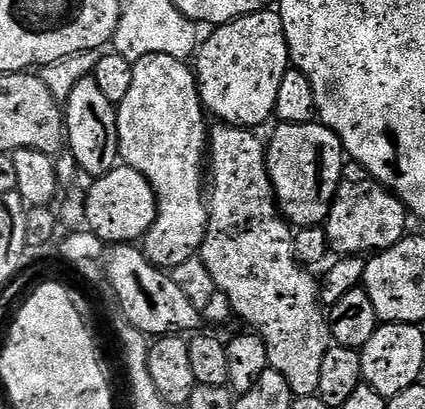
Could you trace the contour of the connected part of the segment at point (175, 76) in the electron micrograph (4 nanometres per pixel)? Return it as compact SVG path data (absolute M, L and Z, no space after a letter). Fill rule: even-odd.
M144 56L133 63L131 88L117 106L117 135L120 161L139 172L151 184L157 197L157 215L145 233L143 249L151 264L171 272L186 260L198 257L205 233L209 230L209 203L207 201L207 111L201 105L201 89L197 87L196 73L188 61L173 56Z

